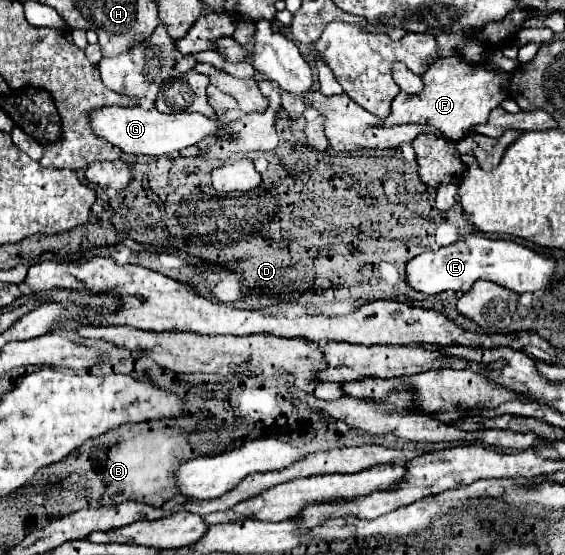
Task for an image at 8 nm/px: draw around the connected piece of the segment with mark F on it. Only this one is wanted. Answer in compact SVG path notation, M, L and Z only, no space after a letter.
M463 57L437 59L423 75L425 89L419 95L405 95L403 91L393 99L391 115L385 125L395 123L427 123L449 139L459 141L469 127L483 125L489 119L491 109L499 107L509 91L509 73L499 73L487 65L471 65Z

